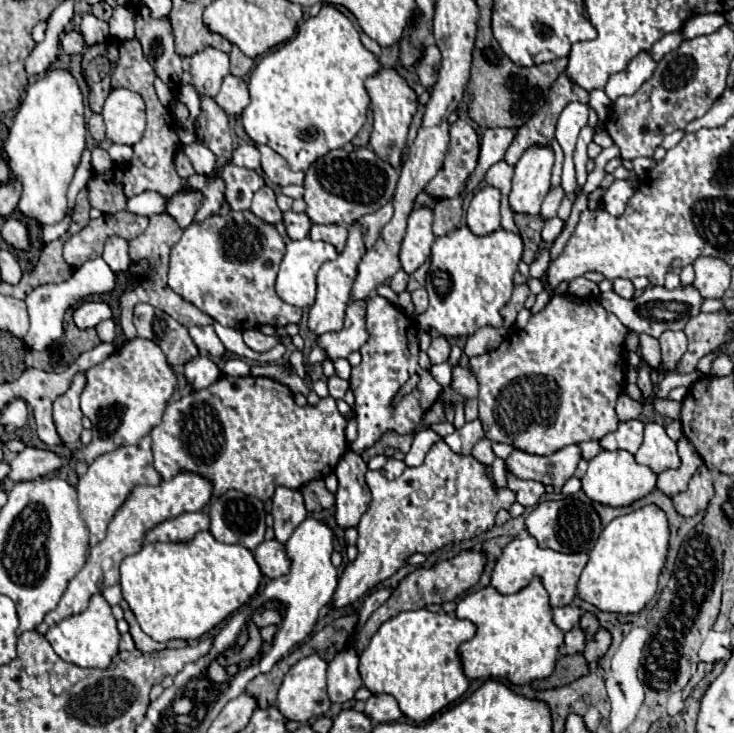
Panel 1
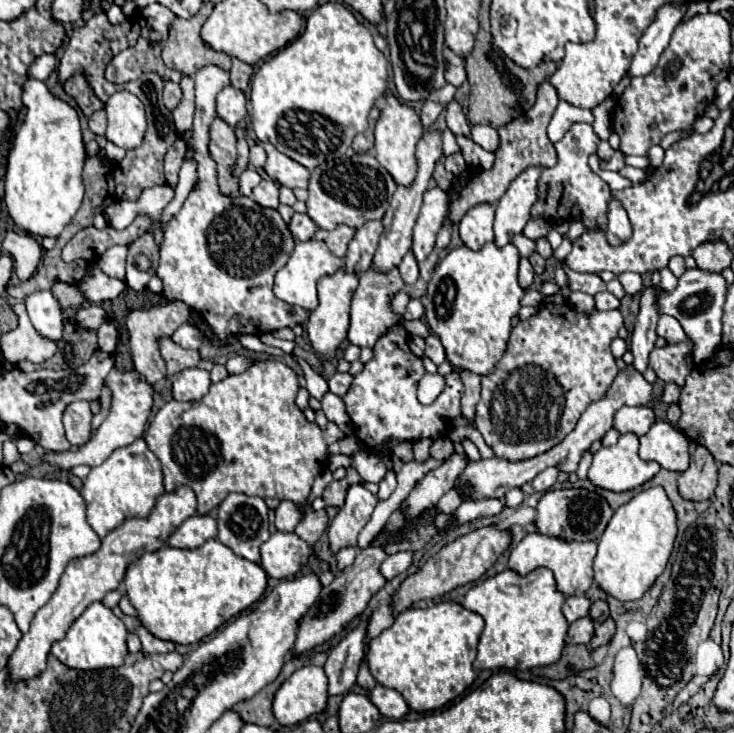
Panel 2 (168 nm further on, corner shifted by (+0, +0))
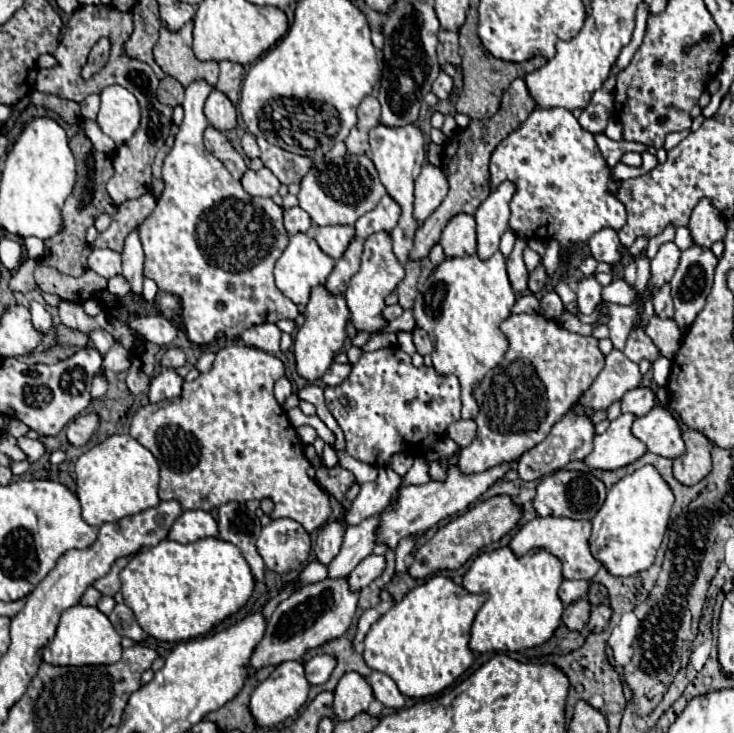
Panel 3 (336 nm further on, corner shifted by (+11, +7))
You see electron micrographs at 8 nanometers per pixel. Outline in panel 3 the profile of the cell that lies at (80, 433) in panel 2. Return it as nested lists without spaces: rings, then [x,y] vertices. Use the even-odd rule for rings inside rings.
[[[79,414],[69,426],[67,426],[67,438],[73,446],[83,446],[85,442],[89,442],[91,434],[95,432],[99,424],[97,414]]]

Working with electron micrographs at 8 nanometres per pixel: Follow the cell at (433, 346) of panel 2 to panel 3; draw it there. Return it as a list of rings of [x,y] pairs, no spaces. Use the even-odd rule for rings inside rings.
[[[415,328],[415,330],[413,330],[413,342],[415,342],[415,348],[417,348],[417,352],[419,352],[421,356],[431,354],[433,344],[431,344],[431,338],[429,338],[429,334],[427,334],[425,330]]]

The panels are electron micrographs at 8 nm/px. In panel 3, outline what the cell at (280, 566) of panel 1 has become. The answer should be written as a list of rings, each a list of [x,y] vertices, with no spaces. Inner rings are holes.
[[[271,520],[257,540],[257,552],[273,572],[297,570],[309,558],[311,538],[295,520]]]

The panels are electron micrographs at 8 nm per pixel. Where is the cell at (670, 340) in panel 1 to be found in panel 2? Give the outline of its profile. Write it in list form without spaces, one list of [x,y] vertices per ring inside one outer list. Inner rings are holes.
[[[660,315],[658,335],[664,337],[668,343],[682,343],[684,339],[688,339],[684,329],[680,327],[680,323],[676,319],[672,319],[670,315]]]

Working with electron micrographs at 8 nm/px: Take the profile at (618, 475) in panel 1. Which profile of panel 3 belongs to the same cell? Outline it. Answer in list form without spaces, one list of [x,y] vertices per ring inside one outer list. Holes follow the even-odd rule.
[[[621,414],[617,420],[613,420],[605,434],[595,436],[593,450],[583,462],[595,470],[617,470],[639,460],[647,448],[631,434],[633,420],[635,416],[629,414]]]

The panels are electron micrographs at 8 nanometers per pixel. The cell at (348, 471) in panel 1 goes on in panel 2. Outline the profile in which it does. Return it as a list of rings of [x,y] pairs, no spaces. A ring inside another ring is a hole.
[[[352,485],[346,495],[344,507],[332,519],[328,527],[328,539],[332,553],[338,553],[344,547],[356,547],[358,533],[370,521],[370,515],[378,499],[362,485]]]

